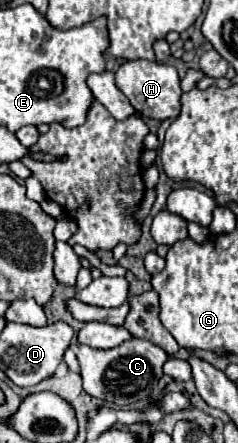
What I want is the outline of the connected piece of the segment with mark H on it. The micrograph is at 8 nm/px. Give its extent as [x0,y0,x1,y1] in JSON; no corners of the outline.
[116,60,182,120]

